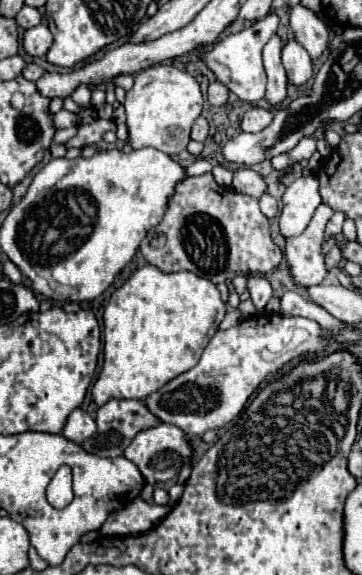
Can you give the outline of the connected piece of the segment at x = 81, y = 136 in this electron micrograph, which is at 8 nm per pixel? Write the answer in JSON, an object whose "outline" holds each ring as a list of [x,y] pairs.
{"outline":[[[95,119],[95,123],[79,123],[77,135],[65,143],[67,149],[83,149],[87,145],[99,145],[107,131],[115,131],[117,125],[113,119]]]}

